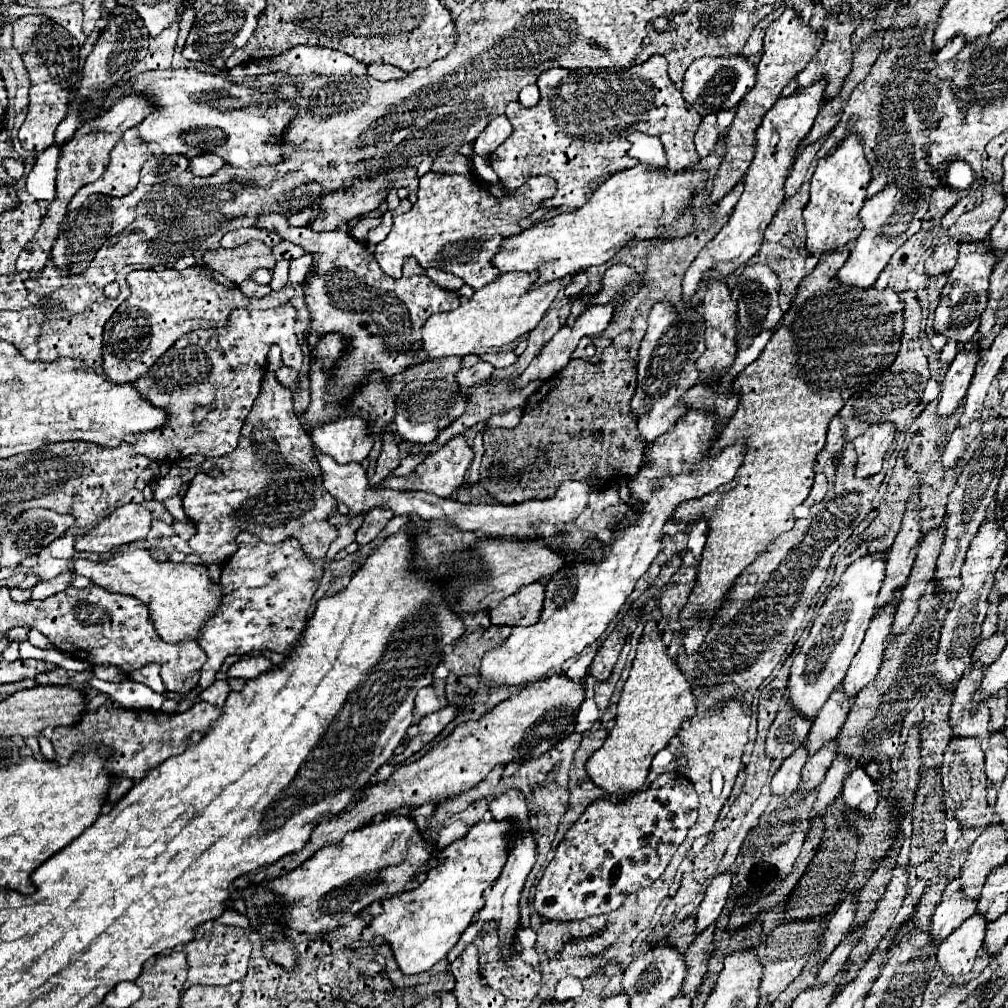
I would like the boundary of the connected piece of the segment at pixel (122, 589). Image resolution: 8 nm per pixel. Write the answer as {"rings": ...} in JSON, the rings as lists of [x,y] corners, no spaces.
{"rings":[[[128,544],[128,548],[122,548],[108,560],[100,562],[76,558],[74,572],[90,578],[96,586],[108,592],[136,596],[148,606],[158,636],[170,644],[182,642],[184,638],[198,638],[200,626],[206,622],[208,616],[216,612],[216,606],[222,598],[222,590],[210,580],[206,566],[194,566],[186,562],[178,564],[172,560],[158,562],[152,558],[150,550],[138,548],[136,544]]]}

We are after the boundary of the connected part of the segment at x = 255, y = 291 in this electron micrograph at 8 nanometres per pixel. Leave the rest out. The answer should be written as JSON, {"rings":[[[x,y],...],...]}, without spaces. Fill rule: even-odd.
{"rings":[[[246,280],[246,282],[242,282],[242,284],[238,284],[238,288],[242,290],[242,294],[246,294],[248,298],[264,298],[264,296],[268,296],[268,292],[270,292],[270,286],[260,286],[260,284],[256,284],[254,280]]]}

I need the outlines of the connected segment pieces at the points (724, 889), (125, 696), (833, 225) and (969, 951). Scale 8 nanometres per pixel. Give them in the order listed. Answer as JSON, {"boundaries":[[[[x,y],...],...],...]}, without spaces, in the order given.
{"boundaries":[[[[724,872],[724,874],[718,874],[708,890],[706,890],[706,896],[696,912],[696,932],[702,932],[706,930],[710,924],[714,924],[726,904],[726,898],[728,898],[728,890],[732,886],[732,874]]],[[[92,676],[90,686],[98,692],[108,694],[112,700],[116,700],[122,708],[146,708],[146,710],[158,710],[160,704],[166,700],[162,694],[150,692],[148,686],[124,680],[124,682],[104,682]]],[[[854,134],[848,136],[834,154],[822,158],[816,166],[816,172],[810,182],[810,200],[804,206],[804,224],[806,224],[806,250],[808,254],[824,254],[834,252],[860,234],[858,212],[866,200],[866,188],[870,182],[870,166],[864,158],[864,150],[860,146],[860,138]]],[[[974,914],[968,920],[964,920],[940,944],[936,960],[948,978],[958,980],[970,972],[970,968],[974,966],[974,960],[978,956],[978,950],[982,948],[984,930],[986,930],[984,916]]]]}

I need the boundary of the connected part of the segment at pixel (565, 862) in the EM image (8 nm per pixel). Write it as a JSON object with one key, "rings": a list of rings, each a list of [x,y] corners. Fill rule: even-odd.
{"rings":[[[664,772],[664,774],[658,776],[648,788],[630,794],[630,796],[628,796],[626,800],[622,800],[622,802],[616,802],[616,804],[614,804],[614,802],[608,802],[608,800],[598,800],[598,802],[590,804],[590,806],[586,808],[586,812],[584,812],[584,814],[574,822],[574,826],[566,832],[564,840],[558,844],[552,862],[546,866],[544,876],[542,876],[542,880],[538,882],[538,886],[536,886],[536,894],[534,894],[534,910],[536,910],[536,914],[542,916],[542,918],[546,918],[546,920],[556,920],[556,922],[576,922],[576,920],[584,920],[584,918],[590,918],[590,916],[614,912],[616,908],[620,908],[620,906],[624,904],[624,900],[626,900],[630,894],[638,892],[640,888],[650,886],[650,884],[666,870],[670,858],[674,856],[674,852],[678,850],[678,846],[684,842],[688,830],[690,830],[692,824],[696,822],[696,816],[698,816],[696,810],[698,810],[698,794],[696,794],[692,782],[690,782],[686,776],[676,774],[676,772]]]}

